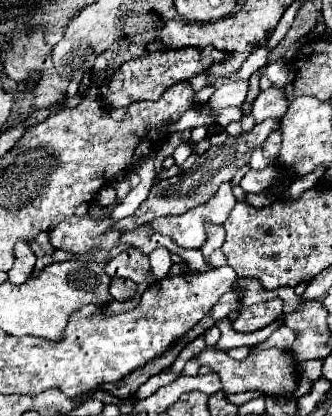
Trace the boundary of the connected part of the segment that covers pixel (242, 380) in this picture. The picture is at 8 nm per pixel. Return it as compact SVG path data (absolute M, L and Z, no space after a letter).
M211 345L211 347L205 347L205 351L201 355L197 355L195 359L201 367L207 365L213 373L217 373L221 377L225 393L257 391L257 393L267 395L267 397L291 397L297 383L299 383L299 377L301 377L299 371L297 371L295 361L291 357L287 357L287 351L283 351L283 349L257 351L257 353L251 353L243 361L235 361L225 351Z

